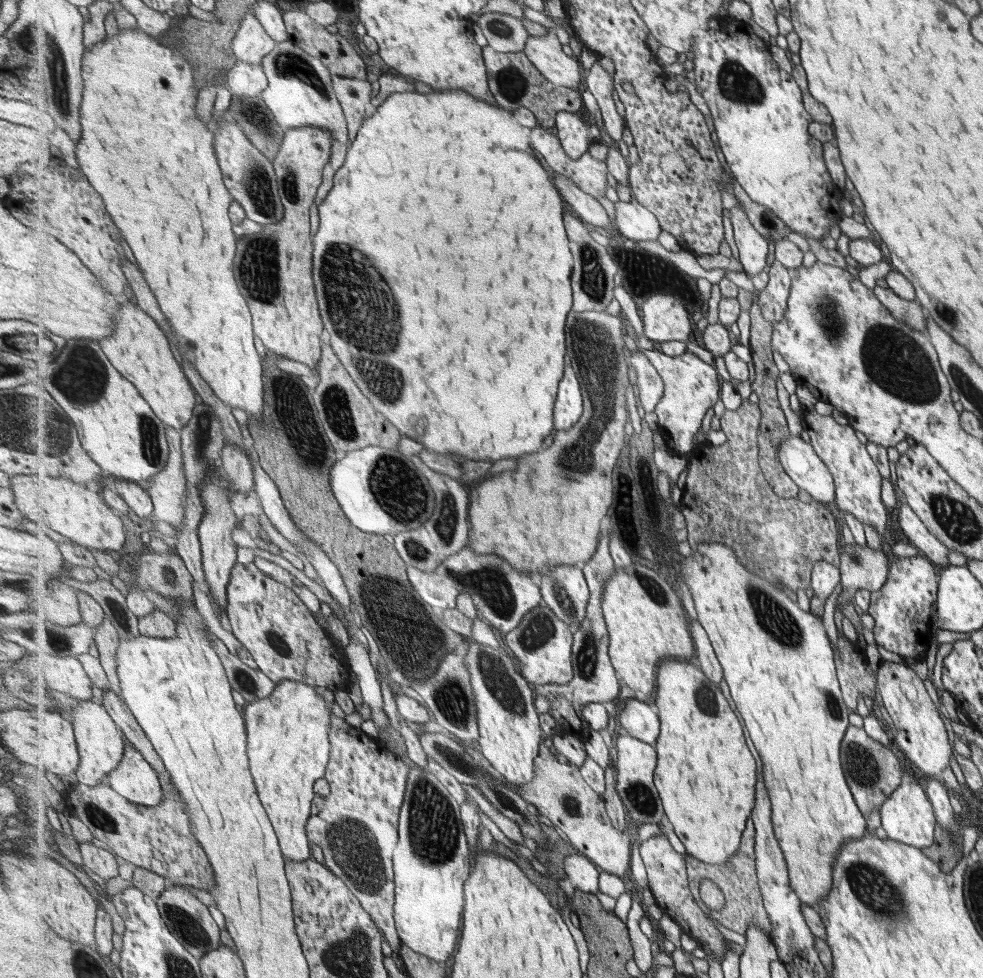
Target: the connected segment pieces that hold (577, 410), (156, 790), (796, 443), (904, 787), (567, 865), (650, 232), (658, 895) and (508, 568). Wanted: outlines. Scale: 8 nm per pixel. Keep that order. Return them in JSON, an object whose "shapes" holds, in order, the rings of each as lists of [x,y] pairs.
{"shapes":[[[[567,364],[567,376],[558,391],[558,399],[553,406],[553,427],[557,431],[569,430],[579,422],[584,413],[582,384],[578,373]]],[[[133,744],[126,747],[122,763],[107,775],[106,782],[131,804],[158,806],[165,800],[158,771]]],[[[791,435],[780,446],[779,460],[788,475],[821,503],[836,500],[834,476],[810,443]]],[[[912,779],[900,784],[891,792],[890,797],[878,808],[880,827],[885,831],[887,839],[910,845],[919,850],[934,844],[936,833],[935,822],[933,822],[934,812],[931,812],[932,805],[927,802],[929,798],[925,798],[925,796],[923,788],[917,786]]],[[[575,851],[564,859],[563,868],[566,877],[559,880],[558,884],[567,896],[573,896],[577,889],[588,893],[600,891],[601,871],[589,857]]],[[[637,199],[613,203],[615,206],[615,228],[625,238],[634,241],[659,240],[663,228],[654,212],[643,206]]],[[[655,836],[641,843],[639,851],[648,873],[648,884],[656,904],[664,914],[672,916],[687,935],[698,943],[707,945],[719,962],[723,961],[728,952],[725,936],[707,917],[706,912],[699,906],[692,893],[687,874],[687,854],[679,854],[673,848],[673,844],[669,842],[669,838],[665,838],[665,836]]],[[[465,547],[450,556],[435,572],[425,572],[414,566],[408,567],[408,576],[416,592],[432,607],[457,608],[457,596],[469,594],[477,615],[486,623],[505,633],[515,630],[528,612],[543,604],[538,577],[523,572],[495,553],[478,553],[473,547]]]]}

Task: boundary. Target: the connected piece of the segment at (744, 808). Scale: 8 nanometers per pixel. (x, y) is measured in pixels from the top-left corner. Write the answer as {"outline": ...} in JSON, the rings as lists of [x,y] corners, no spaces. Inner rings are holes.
{"outline":[[[677,658],[663,660],[656,695],[661,734],[655,746],[659,760],[654,779],[666,816],[688,855],[711,865],[725,865],[742,847],[743,833],[757,804],[758,757],[725,689],[711,680],[697,662]]]}

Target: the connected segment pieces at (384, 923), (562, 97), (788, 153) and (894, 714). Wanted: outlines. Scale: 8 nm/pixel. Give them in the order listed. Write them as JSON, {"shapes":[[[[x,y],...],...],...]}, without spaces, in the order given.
{"shapes":[[[[335,713],[332,714],[331,728],[329,734],[332,744],[331,758],[324,777],[330,782],[332,791],[329,797],[317,796],[314,800],[313,814],[307,824],[308,837],[313,844],[322,849],[325,866],[346,881],[367,912],[370,912],[372,919],[385,936],[387,949],[399,952],[403,944],[397,934],[393,918],[395,906],[393,849],[399,842],[399,814],[405,802],[410,765],[379,738],[369,737],[361,727],[350,726]]],[[[489,44],[483,47],[483,50],[490,77],[490,89],[496,102],[503,108],[510,111],[517,111],[521,107],[532,110],[536,114],[539,126],[544,129],[556,126],[556,117],[561,111],[582,112],[583,92],[552,83],[536,67],[536,64],[531,62],[525,51],[502,53],[497,52]]],[[[733,17],[721,19],[720,22],[719,31],[695,30],[694,43],[689,51],[694,56],[694,81],[710,110],[725,164],[750,197],[775,212],[791,230],[803,237],[822,239],[828,236],[829,226],[838,223],[843,215],[843,192],[833,185],[824,157],[824,142],[810,133],[814,117],[807,112],[801,87],[791,74],[775,62],[769,52],[769,44],[758,38],[749,24]]],[[[884,660],[879,662],[877,674],[881,702],[895,727],[893,742],[897,750],[904,754],[908,764],[913,764],[920,774],[942,780],[941,772],[949,766],[951,744],[947,740],[945,724],[939,718],[939,712],[929,694],[925,692],[921,679],[908,666]]]]}

